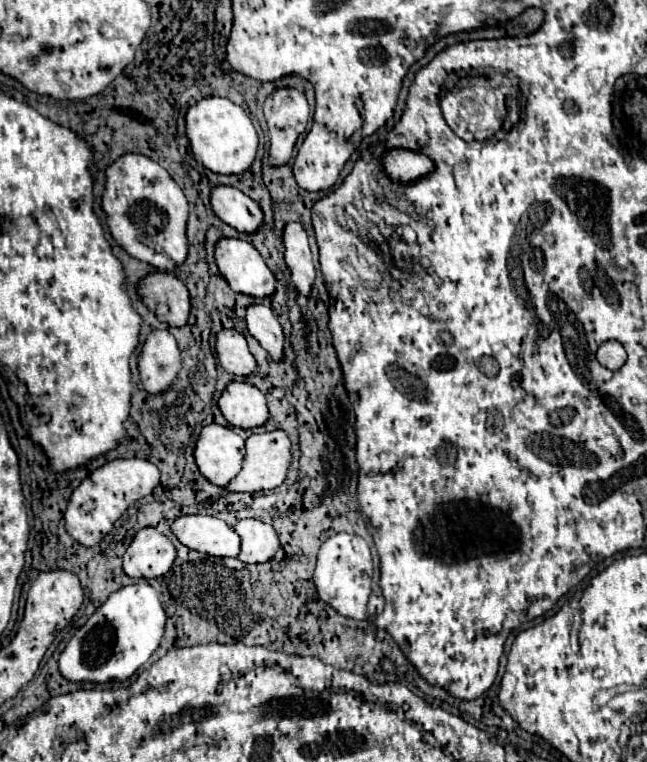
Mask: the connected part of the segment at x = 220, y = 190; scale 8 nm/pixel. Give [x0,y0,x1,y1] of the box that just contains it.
[211,187,265,235]

